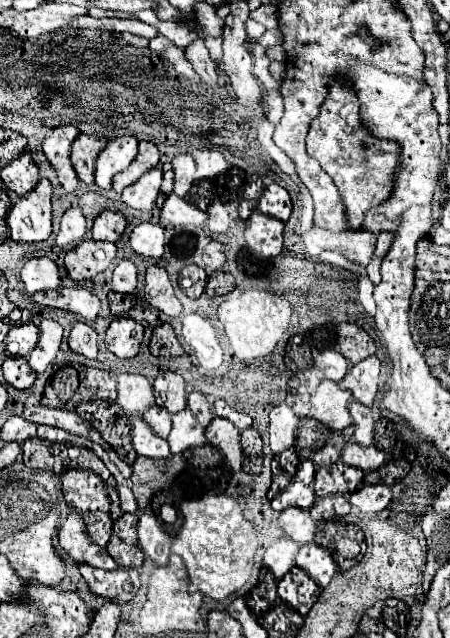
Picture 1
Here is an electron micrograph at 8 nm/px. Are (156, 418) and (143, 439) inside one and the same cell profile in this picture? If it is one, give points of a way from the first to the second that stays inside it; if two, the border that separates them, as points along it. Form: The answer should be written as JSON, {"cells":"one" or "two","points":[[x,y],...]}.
{"cells":"two","points":[[140,415],[140,417],[150,426],[150,429],[153,429],[154,433],[158,434],[158,437],[165,439]]}

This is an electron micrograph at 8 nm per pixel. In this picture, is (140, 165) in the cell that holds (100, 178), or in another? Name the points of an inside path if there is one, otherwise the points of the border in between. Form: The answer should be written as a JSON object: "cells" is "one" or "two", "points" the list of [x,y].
{"cells":"two","points":[[112,188],[114,175],[127,169],[136,158],[139,151],[139,142]]}

